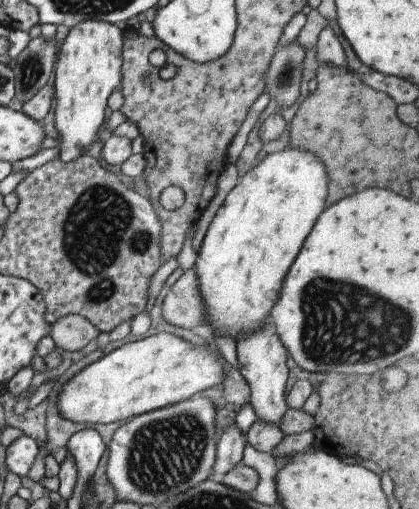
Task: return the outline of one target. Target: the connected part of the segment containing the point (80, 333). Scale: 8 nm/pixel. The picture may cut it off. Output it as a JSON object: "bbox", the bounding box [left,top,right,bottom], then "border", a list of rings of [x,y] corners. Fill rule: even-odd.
{"bbox":[51,315,99,352],"border":[[[65,315],[51,326],[51,338],[62,351],[75,352],[91,343],[99,331],[81,315]]]}

